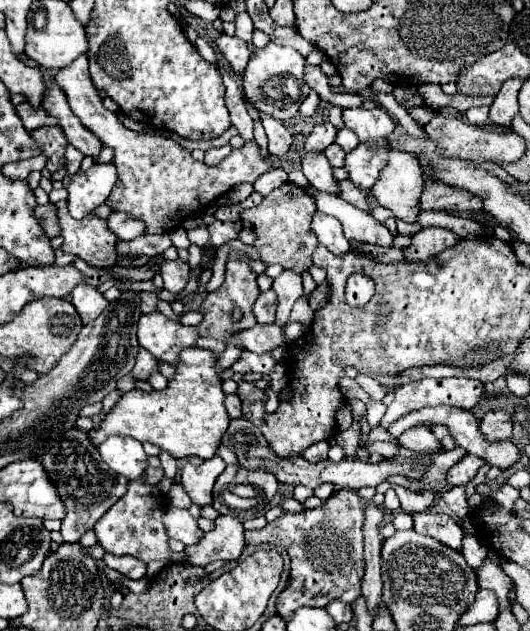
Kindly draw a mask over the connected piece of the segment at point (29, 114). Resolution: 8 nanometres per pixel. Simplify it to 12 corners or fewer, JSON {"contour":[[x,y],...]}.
{"contour":[[28,102],[16,112],[28,132],[40,126],[56,126],[56,118],[44,108],[34,110]]}

